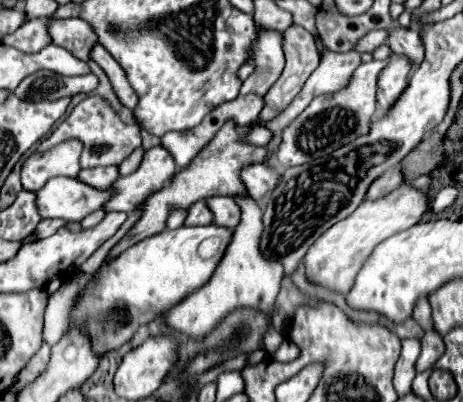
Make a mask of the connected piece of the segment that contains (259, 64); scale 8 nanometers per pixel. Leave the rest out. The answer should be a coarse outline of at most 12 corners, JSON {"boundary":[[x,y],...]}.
{"boundary":[[256,25],[248,51],[254,73],[240,97],[264,97],[284,69],[282,33]]}

